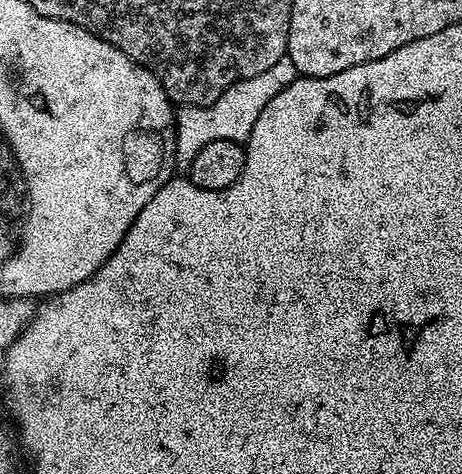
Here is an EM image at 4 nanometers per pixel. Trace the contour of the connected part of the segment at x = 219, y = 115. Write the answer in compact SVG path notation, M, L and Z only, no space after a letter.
M290 60L279 61L270 67L270 71L262 71L262 75L242 79L234 83L225 93L218 95L214 103L209 105L181 105L176 114L176 163L180 167L191 166L192 161L206 147L206 143L215 141L247 142L254 123L258 123L258 115L266 108L266 103L278 95L290 83L296 81L298 74L294 63Z

